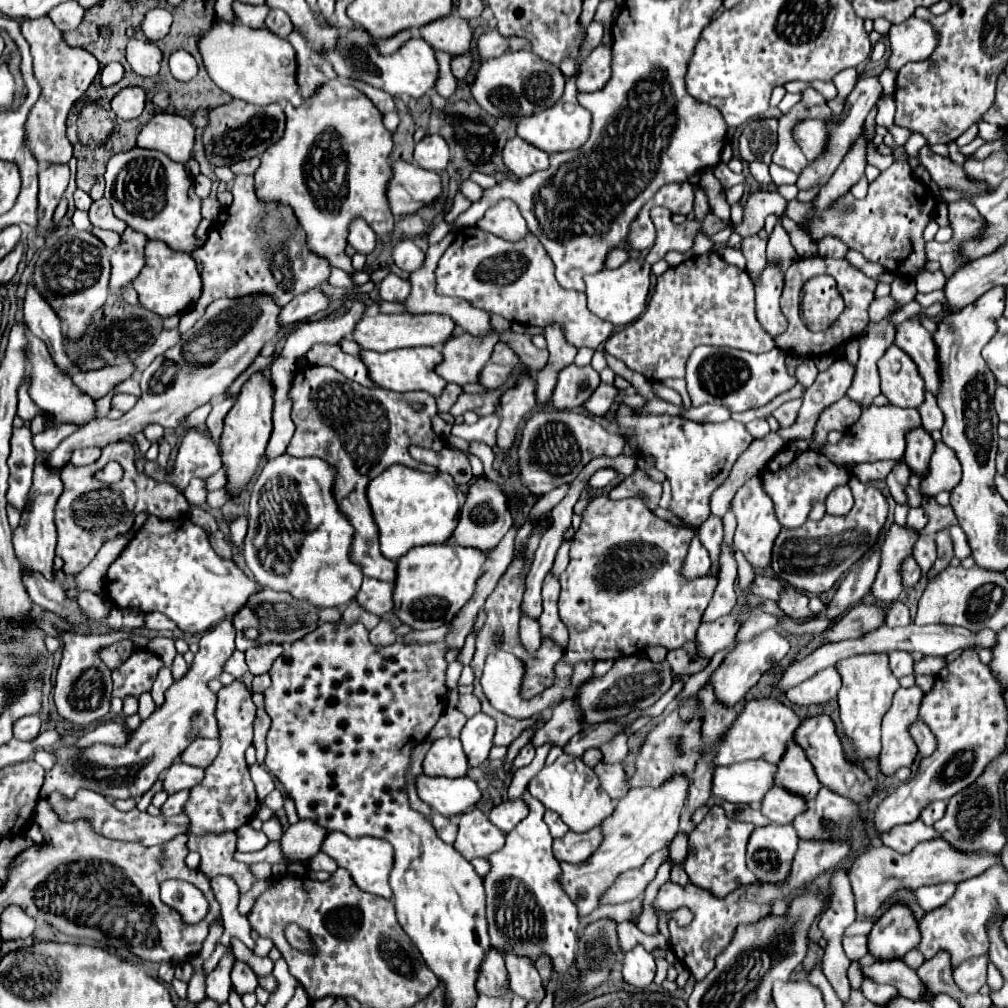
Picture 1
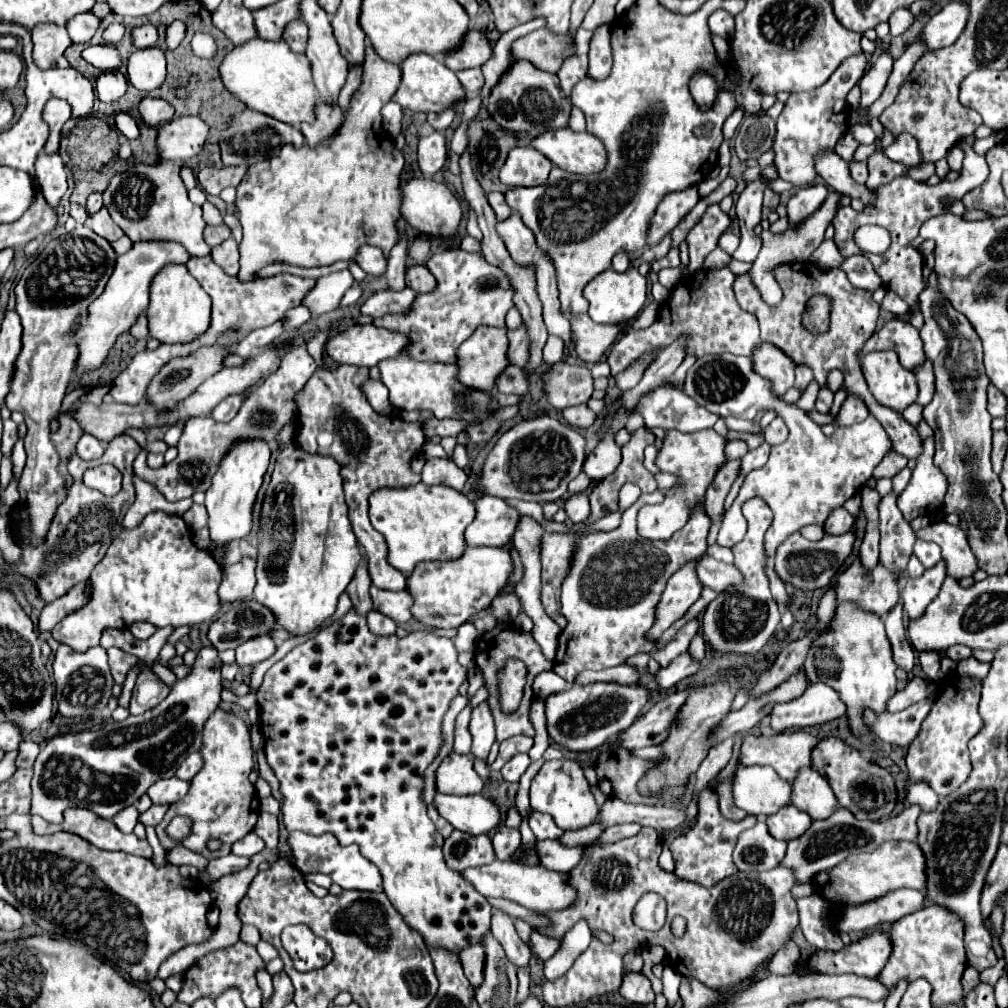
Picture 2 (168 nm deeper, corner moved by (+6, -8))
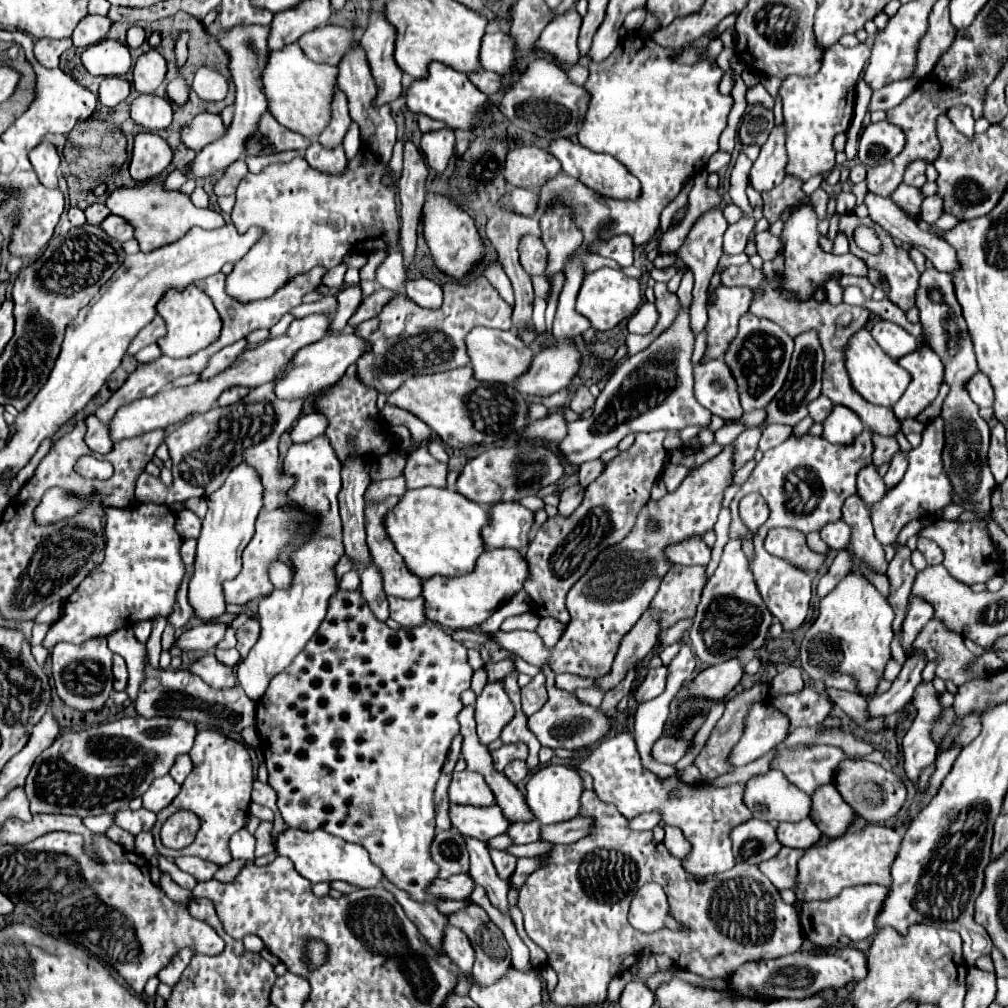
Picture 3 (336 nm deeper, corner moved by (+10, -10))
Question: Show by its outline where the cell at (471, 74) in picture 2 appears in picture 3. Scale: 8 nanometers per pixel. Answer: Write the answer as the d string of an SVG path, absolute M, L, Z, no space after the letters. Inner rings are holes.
M472 71L472 73L468 73L468 79L486 95L500 89L500 75L492 73L492 71Z

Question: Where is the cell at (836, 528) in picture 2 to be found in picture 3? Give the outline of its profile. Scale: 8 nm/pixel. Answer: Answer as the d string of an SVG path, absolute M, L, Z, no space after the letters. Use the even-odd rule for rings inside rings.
M840 519L840 521L824 525L820 529L820 537L828 547L844 549L848 545L848 539L850 539L850 527Z

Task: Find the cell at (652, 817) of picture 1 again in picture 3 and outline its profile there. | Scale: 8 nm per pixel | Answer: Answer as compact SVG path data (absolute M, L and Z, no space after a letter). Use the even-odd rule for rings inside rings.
M468 873L452 875L448 879L436 879L430 887L430 895L436 895L440 899L468 899L474 887L476 883Z

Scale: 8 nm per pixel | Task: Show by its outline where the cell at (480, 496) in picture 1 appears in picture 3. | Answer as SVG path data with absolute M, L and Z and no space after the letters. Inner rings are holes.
M494 503L488 513L490 523L480 533L486 547L522 549L528 545L534 525L532 511L520 503Z

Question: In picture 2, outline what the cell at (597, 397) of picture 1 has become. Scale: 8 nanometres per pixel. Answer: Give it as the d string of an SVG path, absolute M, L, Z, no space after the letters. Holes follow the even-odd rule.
M576 405L576 407L568 407L562 411L562 417L568 425L572 425L574 429L586 429L596 421L596 413L592 413L586 405Z

